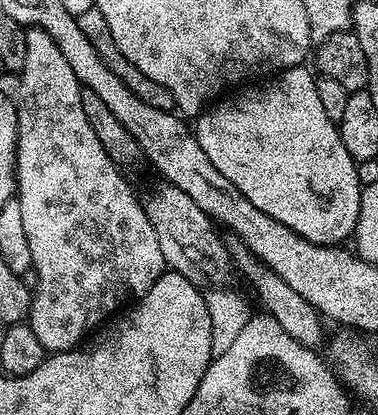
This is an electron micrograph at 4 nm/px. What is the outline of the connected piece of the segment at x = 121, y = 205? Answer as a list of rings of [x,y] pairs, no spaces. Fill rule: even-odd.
[[[38,29],[27,31],[25,65],[18,72],[17,79],[17,201],[21,205],[21,217],[25,224],[25,237],[29,240],[31,266],[35,275],[29,325],[33,333],[37,333],[37,341],[41,341],[48,353],[72,351],[116,312],[149,293],[149,289],[153,289],[153,281],[163,275],[167,262],[165,257],[161,257],[161,245],[157,241],[157,233],[153,233],[146,206],[127,184],[123,176],[126,174],[113,162],[109,153],[105,153],[105,145],[97,141],[93,125],[89,125],[85,118],[81,101],[83,87],[79,78],[49,33]]]

